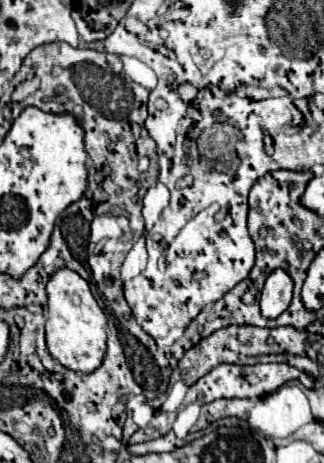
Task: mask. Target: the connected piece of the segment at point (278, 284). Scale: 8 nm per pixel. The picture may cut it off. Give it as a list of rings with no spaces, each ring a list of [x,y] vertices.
[[[274,270],[262,290],[260,310],[264,318],[278,318],[292,298],[292,280],[284,270]]]

